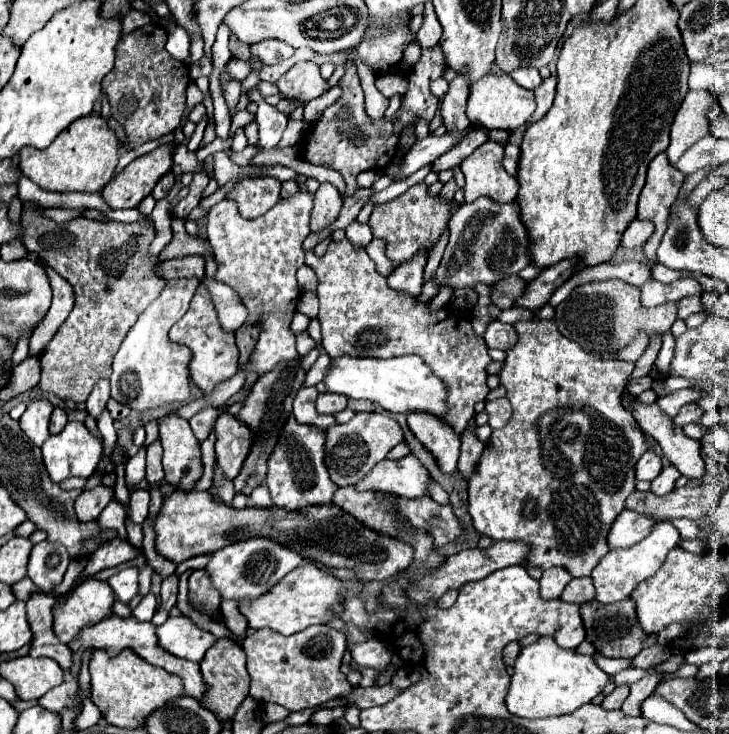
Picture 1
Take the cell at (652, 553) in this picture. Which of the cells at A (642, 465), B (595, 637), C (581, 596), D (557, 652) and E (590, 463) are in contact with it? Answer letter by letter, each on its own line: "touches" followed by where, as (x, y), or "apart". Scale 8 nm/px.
A: apart
B: touches (611, 603)
C: touches (593, 585)
D: apart
E: touches (598, 562)

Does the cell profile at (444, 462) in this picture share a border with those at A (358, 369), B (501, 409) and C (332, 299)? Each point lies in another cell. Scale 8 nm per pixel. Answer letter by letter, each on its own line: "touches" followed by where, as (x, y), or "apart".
A: touches (426, 411)
B: apart
C: touches (451, 426)

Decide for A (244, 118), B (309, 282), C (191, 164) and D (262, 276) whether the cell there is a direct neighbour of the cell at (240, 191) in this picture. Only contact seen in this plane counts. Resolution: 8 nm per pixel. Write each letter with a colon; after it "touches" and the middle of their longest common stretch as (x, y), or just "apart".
A: apart
B: apart
C: apart
D: touches (254, 217)

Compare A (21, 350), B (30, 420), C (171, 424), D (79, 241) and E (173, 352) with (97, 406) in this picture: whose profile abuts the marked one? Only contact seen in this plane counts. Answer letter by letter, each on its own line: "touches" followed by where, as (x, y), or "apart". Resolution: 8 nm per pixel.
A: apart
B: apart
C: apart
D: touches (94, 385)
E: touches (110, 387)

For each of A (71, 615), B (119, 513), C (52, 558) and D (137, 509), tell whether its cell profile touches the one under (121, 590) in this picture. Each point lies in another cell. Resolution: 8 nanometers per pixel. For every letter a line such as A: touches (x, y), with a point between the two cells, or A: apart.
A: touches (112, 589)
B: apart
C: apart
D: apart

